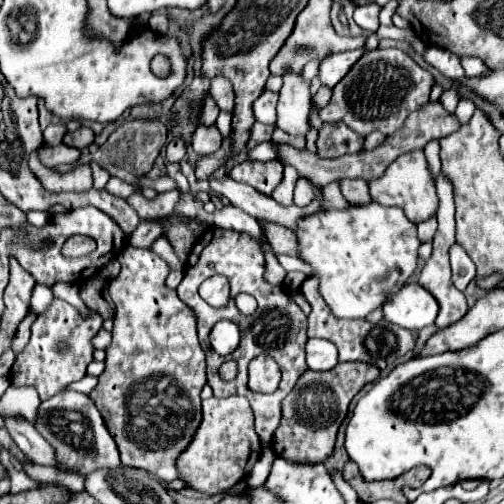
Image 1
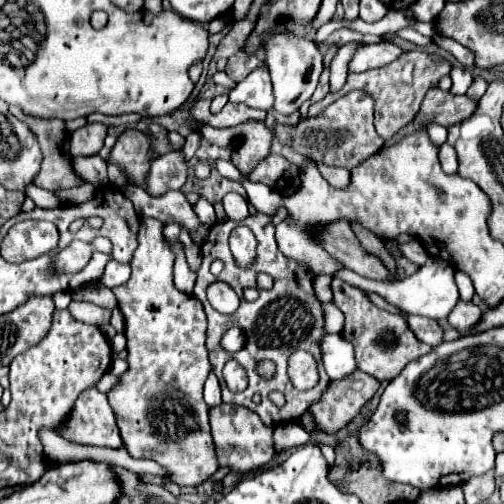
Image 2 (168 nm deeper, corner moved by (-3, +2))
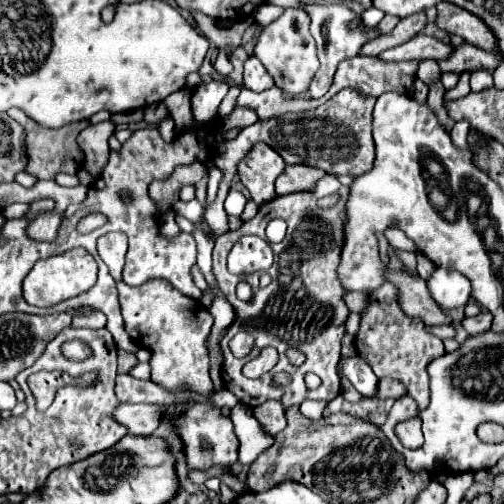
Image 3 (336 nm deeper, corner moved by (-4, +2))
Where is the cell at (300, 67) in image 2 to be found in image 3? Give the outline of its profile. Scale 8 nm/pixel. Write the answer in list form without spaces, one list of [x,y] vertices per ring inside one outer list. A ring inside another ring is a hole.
[[[285,9],[279,19],[269,23],[267,27],[261,29],[255,51],[253,51],[259,61],[269,69],[271,77],[275,79],[275,85],[281,87],[287,95],[301,95],[309,89],[309,81],[313,79],[313,73],[317,71],[317,49],[315,41],[309,33],[309,17],[301,9]],[[281,33],[283,39],[281,39]]]

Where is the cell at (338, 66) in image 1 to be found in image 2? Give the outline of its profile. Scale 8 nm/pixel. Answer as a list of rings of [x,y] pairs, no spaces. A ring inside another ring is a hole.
[[[374,43],[374,45],[362,45],[354,51],[350,63],[348,63],[348,73],[362,73],[368,69],[376,69],[380,65],[386,65],[394,61],[402,53],[400,47],[392,43]]]

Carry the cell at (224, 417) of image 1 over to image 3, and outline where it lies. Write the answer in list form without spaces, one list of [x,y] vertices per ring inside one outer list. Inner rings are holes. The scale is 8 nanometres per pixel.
[[[265,401],[263,405],[253,409],[255,419],[265,427],[269,435],[277,435],[281,429],[285,429],[287,419],[285,419],[285,407],[281,401]]]

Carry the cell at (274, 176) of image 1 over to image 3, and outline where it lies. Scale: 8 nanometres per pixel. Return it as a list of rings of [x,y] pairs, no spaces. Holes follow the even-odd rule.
[[[287,165],[281,177],[275,181],[277,195],[289,195],[289,193],[301,193],[301,191],[313,191],[315,183],[325,173],[315,167],[307,165]]]

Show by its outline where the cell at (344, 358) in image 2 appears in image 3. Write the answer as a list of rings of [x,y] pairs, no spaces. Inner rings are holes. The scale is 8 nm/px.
[[[355,355],[349,359],[343,359],[339,363],[343,375],[353,383],[353,387],[367,399],[375,399],[377,397],[377,375],[371,371],[371,367],[359,357]]]

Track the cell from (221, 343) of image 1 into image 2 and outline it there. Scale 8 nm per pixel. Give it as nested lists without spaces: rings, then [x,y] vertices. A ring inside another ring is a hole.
[[[232,327],[222,335],[222,349],[224,351],[228,349],[228,353],[236,353],[236,351],[240,351],[242,345],[244,345],[244,333],[240,327]]]

